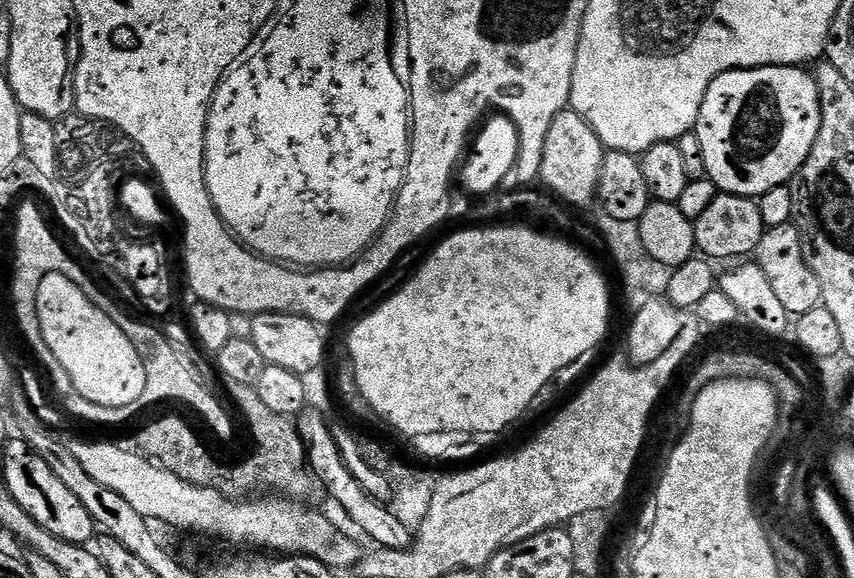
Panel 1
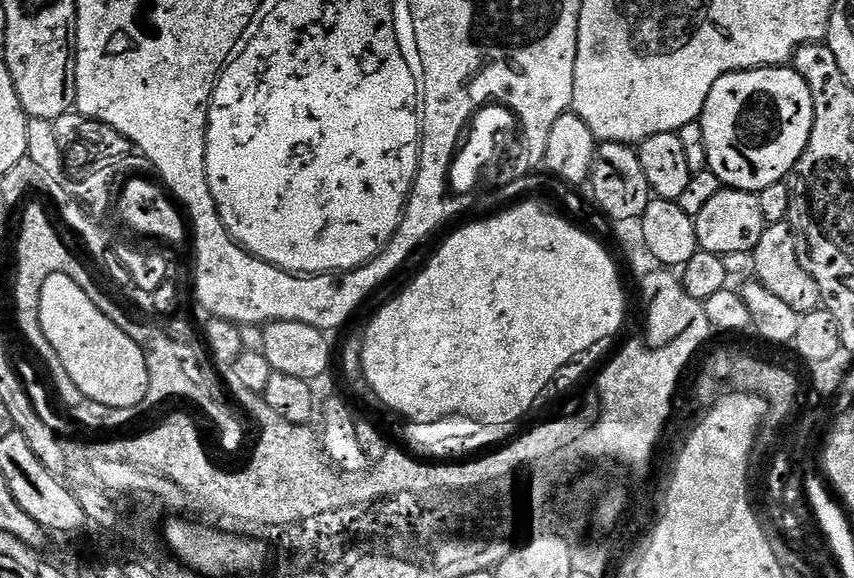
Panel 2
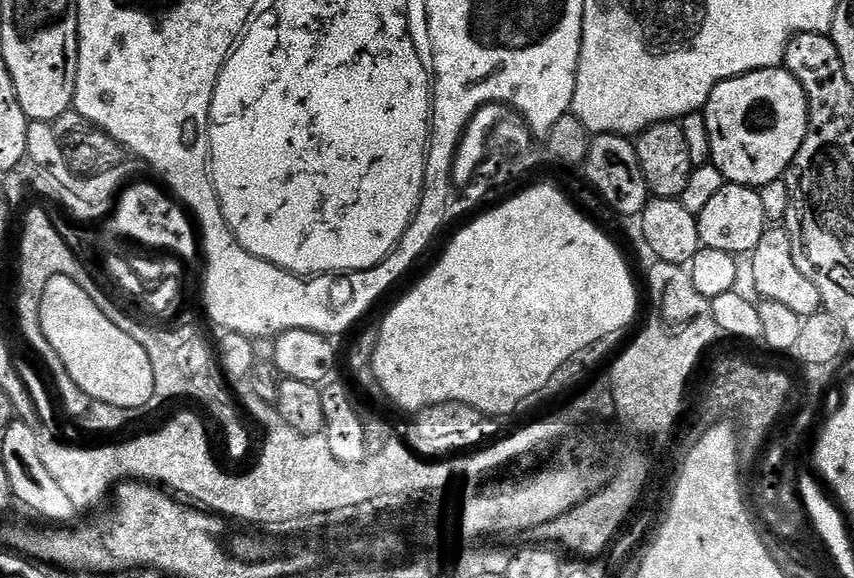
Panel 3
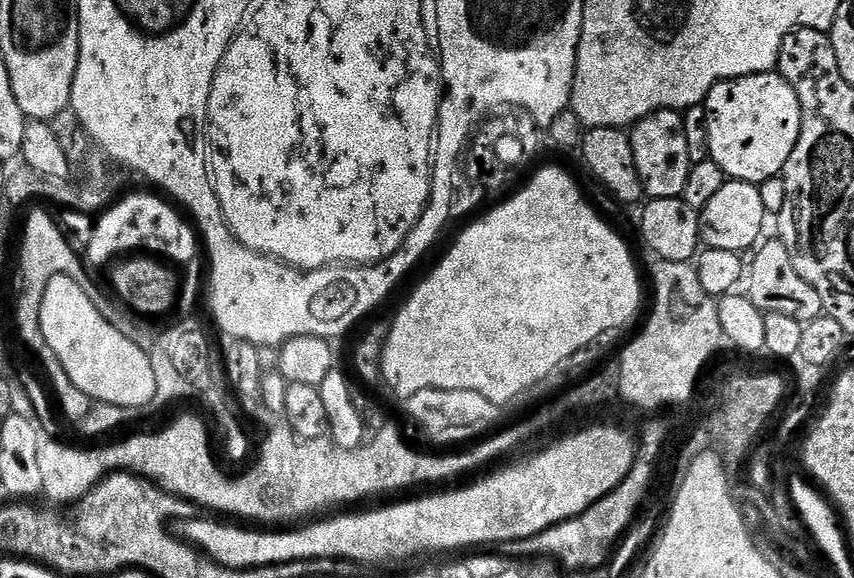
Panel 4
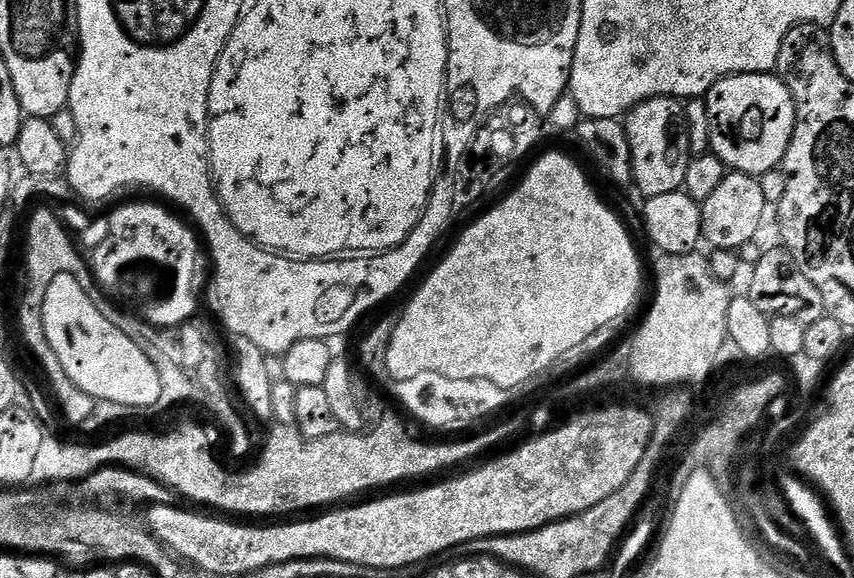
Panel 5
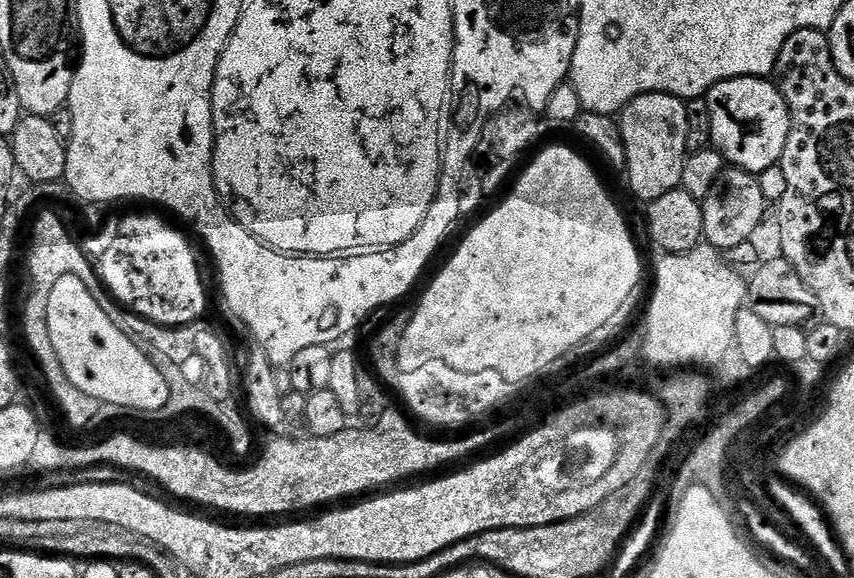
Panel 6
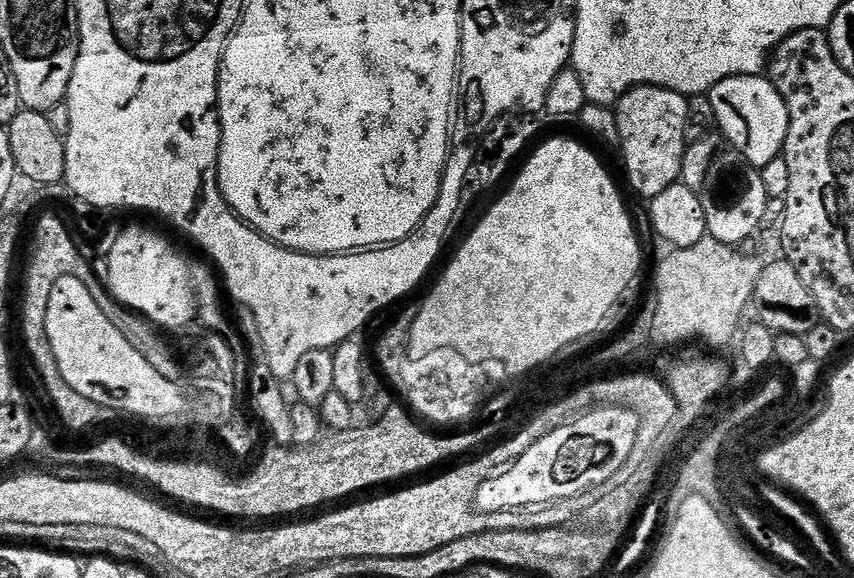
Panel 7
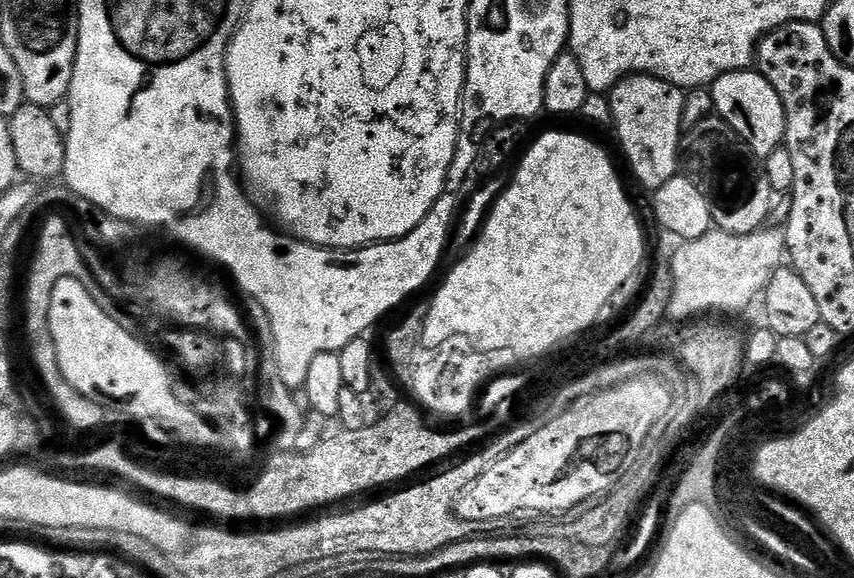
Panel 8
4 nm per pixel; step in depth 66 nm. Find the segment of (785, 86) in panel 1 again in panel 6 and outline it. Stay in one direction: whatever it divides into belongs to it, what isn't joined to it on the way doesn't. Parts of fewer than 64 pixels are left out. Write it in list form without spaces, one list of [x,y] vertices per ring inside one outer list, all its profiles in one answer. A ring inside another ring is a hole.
[[[735,76],[732,80],[723,80],[708,91],[708,113],[712,127],[711,143],[719,148],[729,165],[744,169],[745,172],[759,174],[767,168],[779,165],[786,150],[786,138],[792,129],[792,119],[788,113],[788,104],[771,79],[758,76]]]

